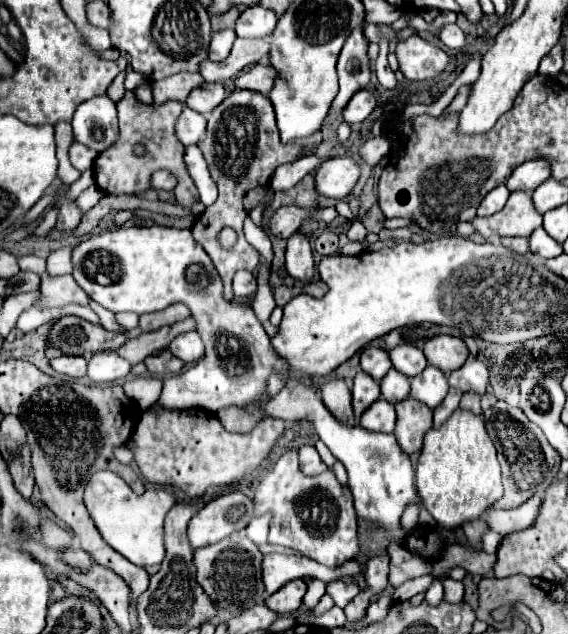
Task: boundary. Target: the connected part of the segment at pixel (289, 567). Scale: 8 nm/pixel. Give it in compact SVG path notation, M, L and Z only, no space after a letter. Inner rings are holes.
M266 554L262 560L262 580L266 584L266 592L274 594L280 590L286 582L304 578L306 574L322 580L332 582L346 576L356 576L364 570L364 566L358 560L348 560L344 566L328 568L308 556L302 554Z

